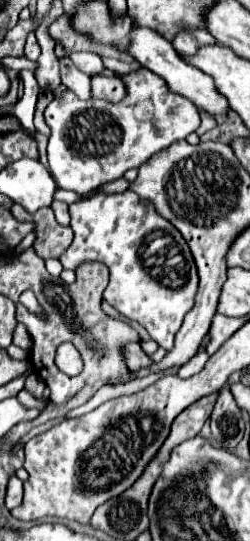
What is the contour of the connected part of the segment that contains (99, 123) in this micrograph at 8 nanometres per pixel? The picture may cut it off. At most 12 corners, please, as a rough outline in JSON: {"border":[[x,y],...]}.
{"border":[[141,68],[119,104],[51,102],[47,158],[87,194],[199,128],[197,108]]}

